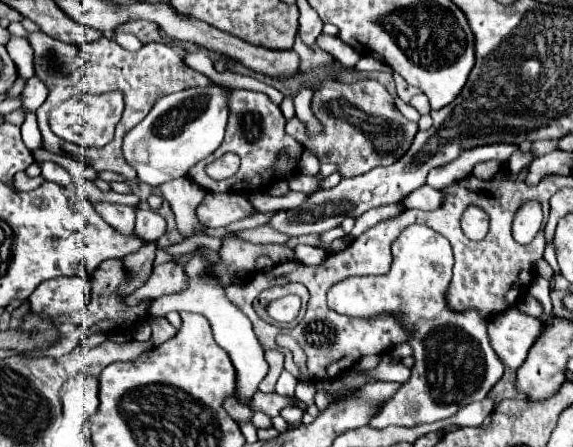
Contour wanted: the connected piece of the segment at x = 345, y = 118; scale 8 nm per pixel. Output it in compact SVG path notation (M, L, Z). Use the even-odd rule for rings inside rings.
M360 80L356 84L338 84L324 82L322 88L312 98L312 112L324 124L324 134L308 138L304 124L294 116L286 122L286 132L294 136L302 146L308 146L320 162L334 162L340 166L342 178L352 178L372 170L376 166L394 164L412 144L414 134L424 128L430 128L433 120L430 115L421 116L418 126L406 120L394 106L394 100L386 88L376 80Z

